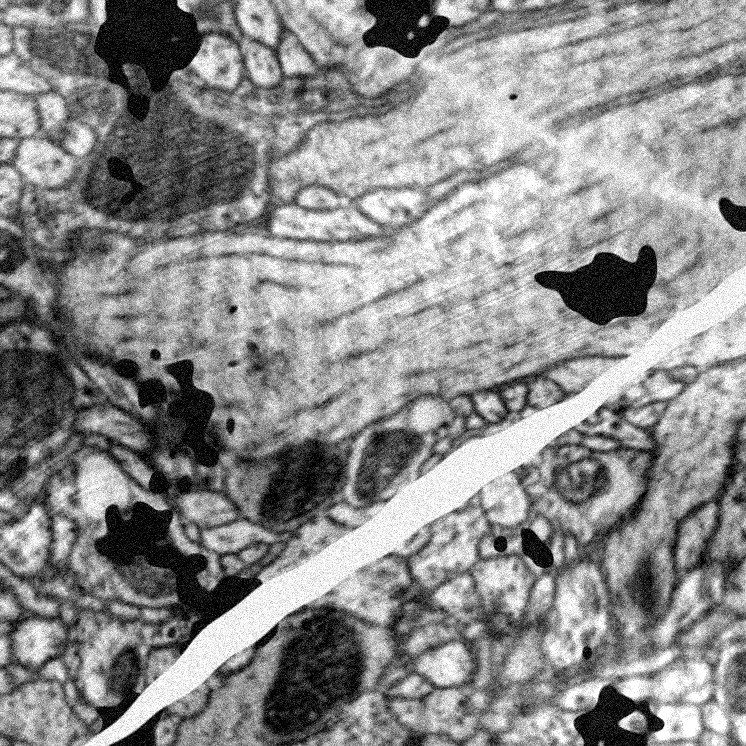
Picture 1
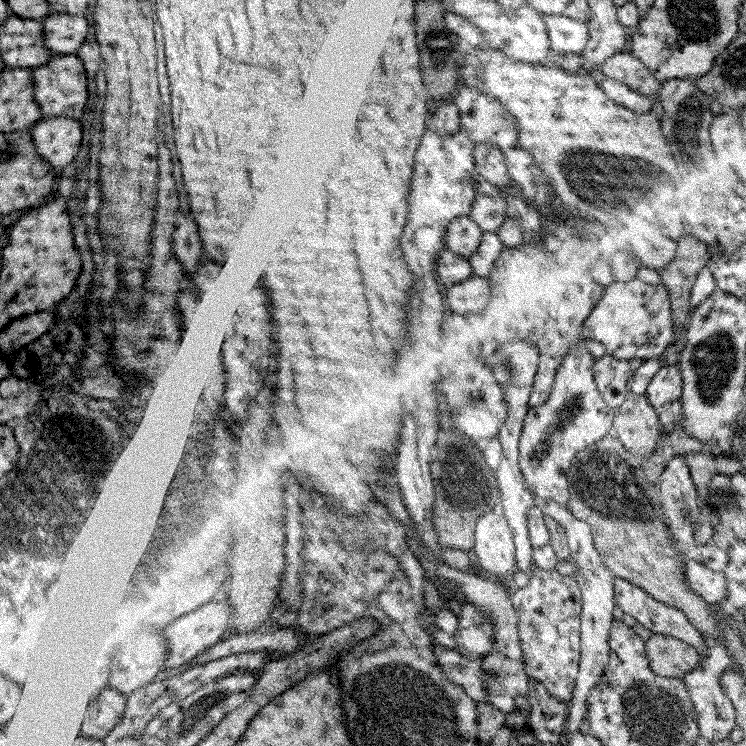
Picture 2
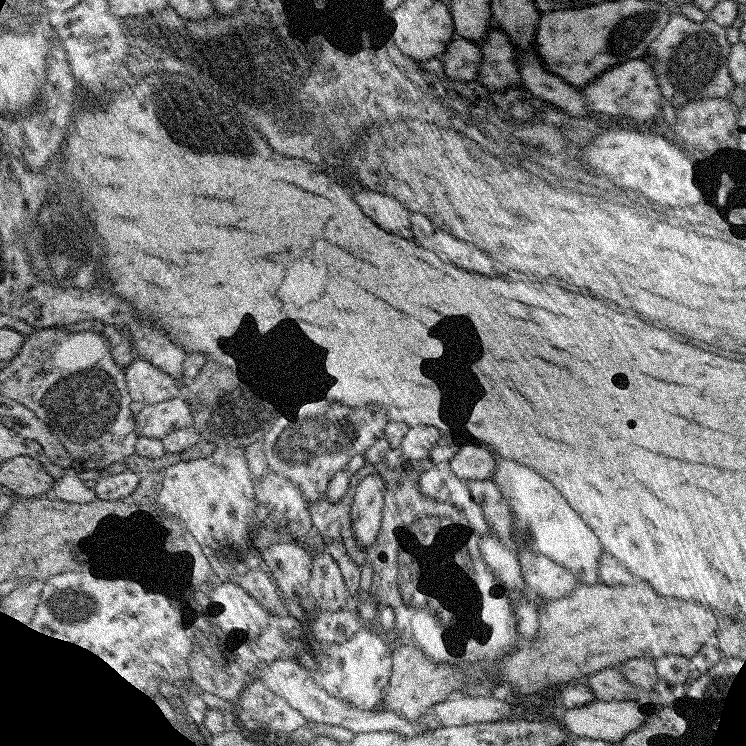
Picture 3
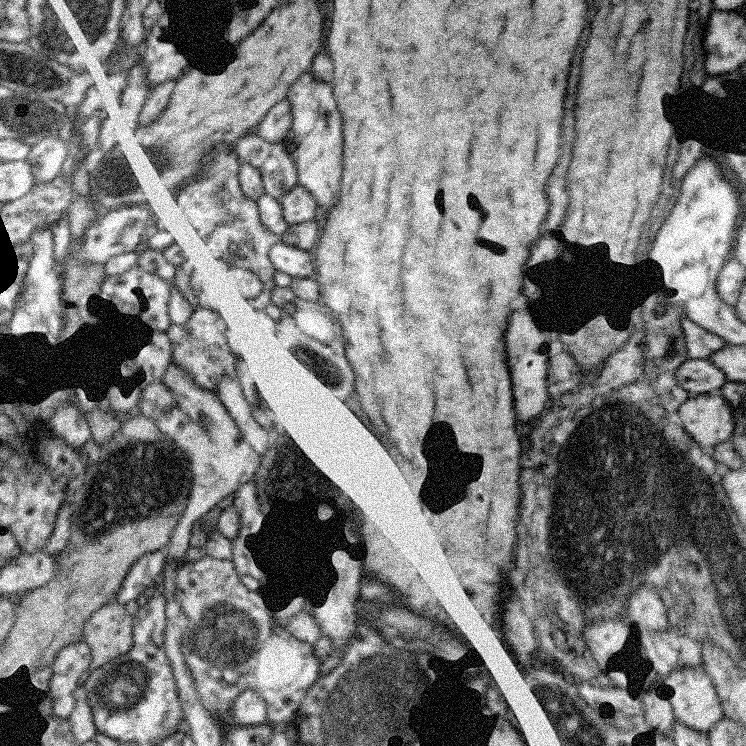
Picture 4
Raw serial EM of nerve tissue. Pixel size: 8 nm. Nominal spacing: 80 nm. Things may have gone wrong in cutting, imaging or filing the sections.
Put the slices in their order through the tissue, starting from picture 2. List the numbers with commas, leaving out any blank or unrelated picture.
2, 4, 1, 3

